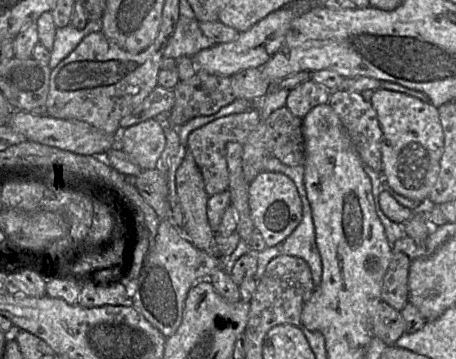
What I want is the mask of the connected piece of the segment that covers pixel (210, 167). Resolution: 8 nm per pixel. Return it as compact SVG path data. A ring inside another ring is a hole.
M250 109L242 113L234 113L218 118L202 127L193 130L187 138L187 148L199 167L204 180L205 191L209 196L221 193L229 187L229 173L226 161L225 146L228 142L238 142L243 145L249 134L260 122L257 109Z

